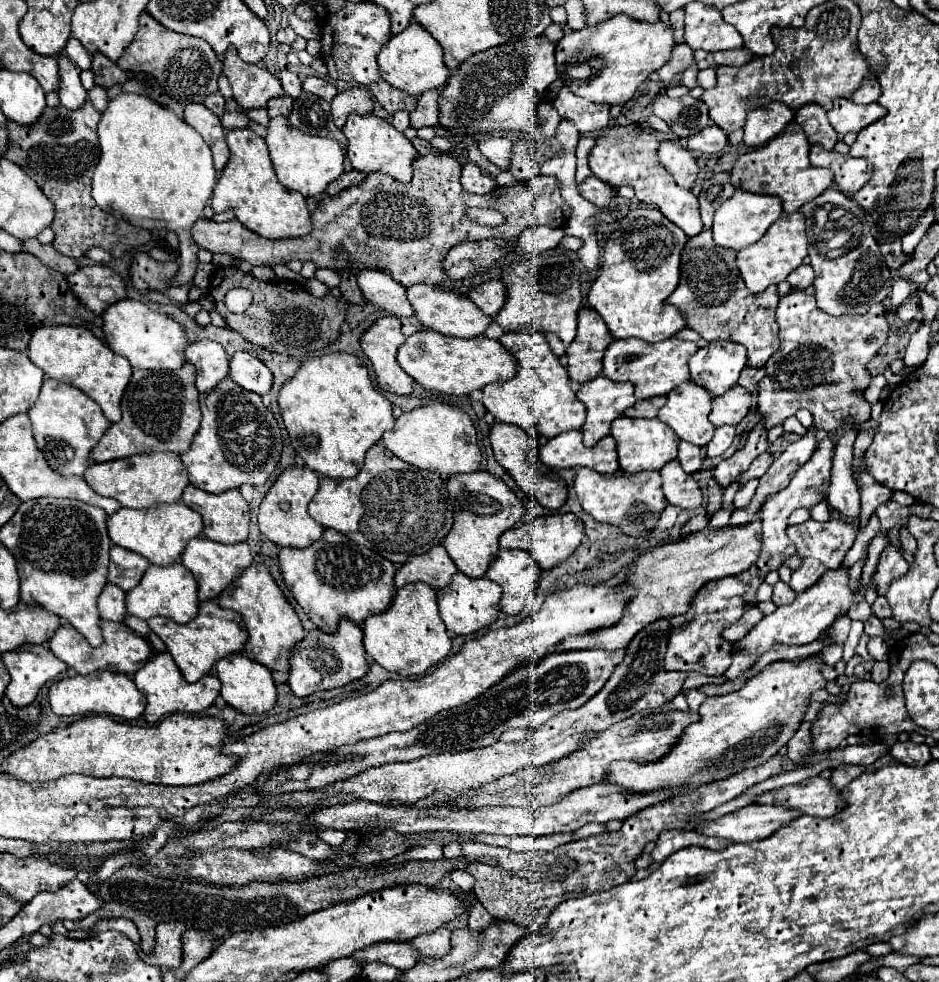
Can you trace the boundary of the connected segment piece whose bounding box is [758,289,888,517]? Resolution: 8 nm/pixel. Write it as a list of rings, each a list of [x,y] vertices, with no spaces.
[[[790,289],[790,293],[780,297],[778,311],[776,311],[776,323],[780,327],[780,333],[778,333],[780,349],[768,359],[766,375],[758,383],[758,413],[764,419],[766,431],[770,431],[776,425],[782,425],[786,417],[792,417],[802,407],[812,413],[816,425],[822,425],[818,429],[824,429],[830,435],[842,431],[840,445],[834,445],[834,451],[832,451],[828,505],[840,511],[844,517],[856,517],[860,513],[860,493],[852,477],[854,439],[856,439],[856,427],[864,423],[870,415],[870,403],[864,397],[864,387],[868,387],[870,383],[868,363],[876,357],[876,353],[880,351],[880,347],[886,343],[886,337],[888,337],[888,323],[886,323],[884,311],[886,311],[884,305],[878,303],[878,305],[872,305],[866,315],[832,317],[816,305],[816,299],[812,295],[806,295],[800,289]]]

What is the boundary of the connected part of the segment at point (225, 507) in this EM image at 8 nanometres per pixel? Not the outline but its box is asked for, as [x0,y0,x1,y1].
[182,485,250,543]

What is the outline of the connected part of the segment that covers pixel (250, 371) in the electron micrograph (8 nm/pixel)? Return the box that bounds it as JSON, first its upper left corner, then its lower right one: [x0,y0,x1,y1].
[230,351,272,395]

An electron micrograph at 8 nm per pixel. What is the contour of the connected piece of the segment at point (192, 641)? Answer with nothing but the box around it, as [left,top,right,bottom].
[146,599,248,683]

